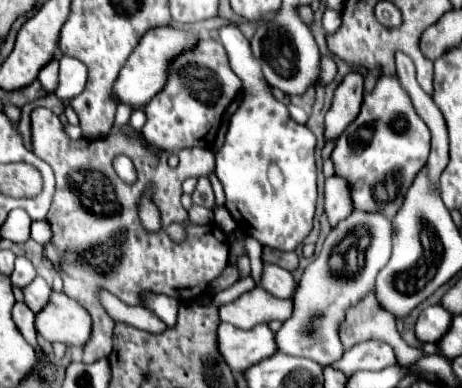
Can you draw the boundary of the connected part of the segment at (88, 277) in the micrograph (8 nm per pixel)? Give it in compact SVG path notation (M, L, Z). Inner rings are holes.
M34 108L30 114L30 120L32 120L30 128L32 128L34 154L38 158L46 160L56 174L56 192L54 192L52 208L48 212L48 224L52 226L54 238L50 244L46 244L44 254L54 264L54 268L62 276L66 276L64 278L64 294L68 298L80 302L88 310L88 314L92 316L92 334L90 334L90 340L82 348L84 350L82 362L92 364L94 360L108 358L108 354L112 352L112 328L114 328L112 318L108 318L108 314L104 312L104 308L100 306L100 302L96 298L98 286L108 288L122 302L134 304L134 306L140 304L140 292L142 290L152 290L158 294L174 296L180 302L192 302L198 296L202 296L208 290L210 282L216 280L224 272L224 268L228 266L228 254L230 254L228 238L220 228L190 226L190 236L182 244L170 242L168 234L164 234L168 224L186 220L186 212L184 212L184 206L180 202L182 180L192 178L192 176L212 174L216 168L216 160L214 160L214 154L210 152L210 148L190 148L190 150L186 150L186 154L182 154L180 166L172 168L172 166L168 166L166 154L152 154L136 138L128 138L124 134L110 134L108 138L94 140L90 144L86 144L84 140L70 140L62 130L63 124L60 118L46 108ZM116 154L132 154L128 158L132 158L132 162L138 170L138 182L136 184L128 186L114 174L112 158ZM144 192L150 192L152 202L158 206L158 210L162 214L164 226L160 232L146 232L146 228L142 226L142 222L138 218L136 210L138 210L138 202L140 202Z

